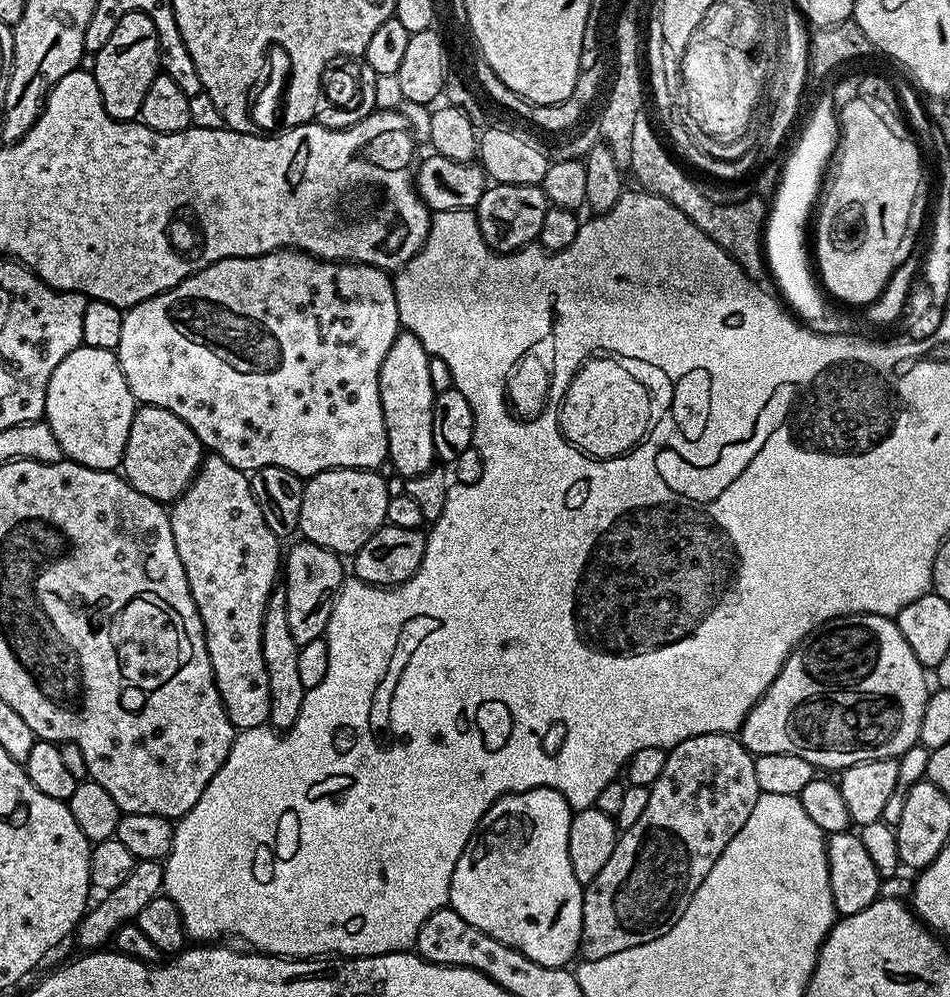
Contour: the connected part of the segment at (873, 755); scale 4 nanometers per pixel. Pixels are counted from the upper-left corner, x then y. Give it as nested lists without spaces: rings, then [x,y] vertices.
[[[861,614],[858,616],[842,616],[839,620],[829,620],[828,623],[820,625],[804,640],[793,648],[782,670],[774,678],[774,682],[762,694],[762,698],[752,709],[743,724],[740,725],[738,739],[744,743],[744,747],[752,753],[753,757],[762,754],[798,754],[798,758],[806,758],[812,767],[817,770],[823,768],[836,768],[843,770],[854,766],[863,760],[891,760],[900,758],[904,752],[918,744],[920,739],[920,727],[922,726],[922,714],[926,710],[926,702],[930,695],[926,669],[920,665],[918,658],[914,658],[914,650],[902,638],[895,619],[887,616],[875,616],[874,614]]]

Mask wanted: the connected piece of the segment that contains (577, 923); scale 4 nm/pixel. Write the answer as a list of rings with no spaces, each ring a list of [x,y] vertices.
[[[553,788],[511,792],[498,798],[478,822],[450,878],[448,904],[453,910],[462,914],[470,926],[478,926],[478,930],[542,966],[571,965],[572,955],[575,957],[580,950],[584,888],[574,878],[574,866],[570,866],[568,839],[573,815],[568,799]]]

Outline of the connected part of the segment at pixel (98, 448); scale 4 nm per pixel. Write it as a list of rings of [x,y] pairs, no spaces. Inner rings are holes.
[[[78,347],[58,366],[54,366],[54,374],[50,374],[50,386],[46,386],[46,406],[43,419],[54,430],[54,438],[58,438],[61,453],[87,468],[97,468],[110,472],[121,467],[126,450],[126,438],[130,434],[130,422],[134,418],[138,402],[132,396],[130,386],[122,374],[120,359],[113,350]]]

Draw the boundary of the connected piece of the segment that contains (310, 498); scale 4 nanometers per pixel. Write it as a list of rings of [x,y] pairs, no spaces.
[[[331,468],[325,472],[319,472],[316,476],[307,477],[302,494],[299,535],[326,550],[341,554],[347,554],[347,552],[354,554],[362,546],[366,546],[368,539],[386,523],[386,506],[390,489],[387,482],[379,476],[380,474],[379,471],[366,468]]]

